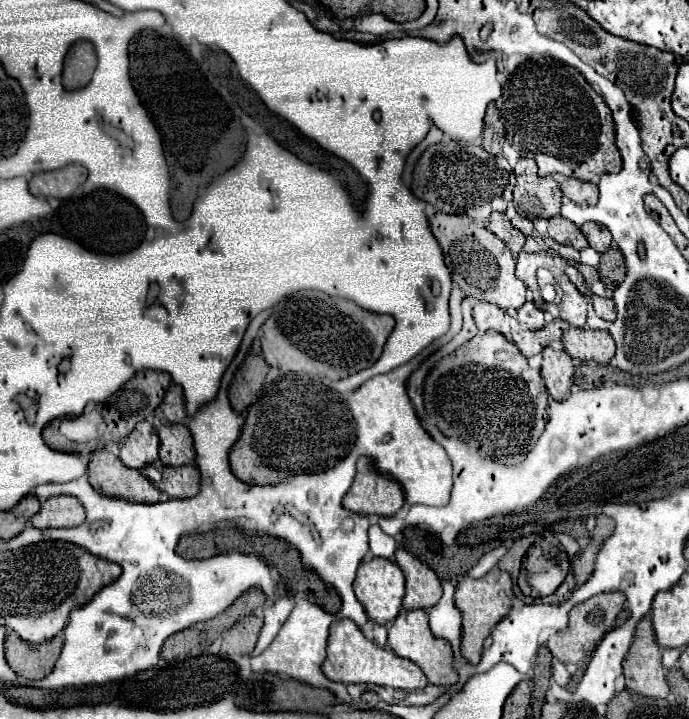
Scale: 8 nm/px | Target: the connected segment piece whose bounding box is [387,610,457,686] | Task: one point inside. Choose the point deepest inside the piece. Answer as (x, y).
(409, 636)

